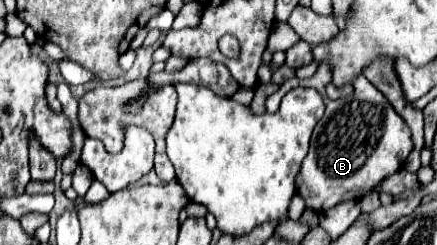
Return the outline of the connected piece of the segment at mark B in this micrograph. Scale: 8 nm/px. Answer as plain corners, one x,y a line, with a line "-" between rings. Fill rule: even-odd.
321,63
317,73
311,79
289,79
279,91
267,97
267,113
275,113
281,103
281,95
295,87
313,87
325,99
325,115
317,123
311,147
307,157
301,163
301,171
295,179
297,193
305,199
305,205
313,211
327,211
337,203
361,199
373,187
377,187
385,177
399,171
411,153
411,131
407,123
395,113
391,103
383,97
379,89
375,89
363,75
357,75
353,81
353,93
349,97
341,97
331,101
325,95
325,85
331,81
331,65

